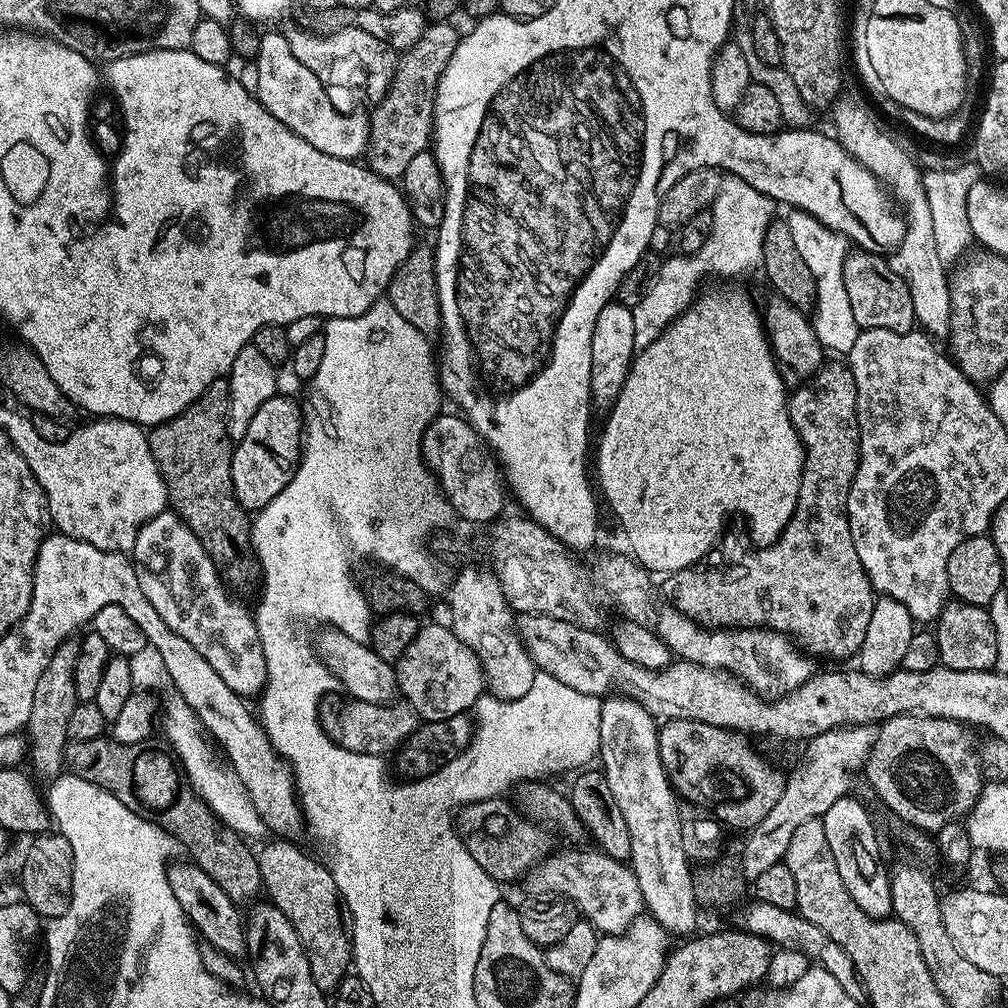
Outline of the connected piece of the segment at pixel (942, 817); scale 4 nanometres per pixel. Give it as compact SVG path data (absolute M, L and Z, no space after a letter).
M895 716L879 725L876 741L868 755L866 765L868 780L872 783L877 798L898 819L905 820L912 830L935 834L944 824L967 817L978 802L986 781L980 765L978 740L975 740L968 732L971 731L958 720L930 718L929 716Z

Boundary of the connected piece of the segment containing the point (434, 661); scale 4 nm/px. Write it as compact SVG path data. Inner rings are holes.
M446 624L423 625L394 667L399 693L424 722L445 721L467 713L486 688L480 659Z

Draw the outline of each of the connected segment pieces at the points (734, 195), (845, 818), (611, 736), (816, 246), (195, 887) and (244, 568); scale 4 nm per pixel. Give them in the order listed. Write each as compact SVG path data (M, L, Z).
M733 176L721 179L720 191L711 206L712 225L706 242L692 255L675 254L663 259L659 274L648 294L632 308L634 314L635 346L637 351L658 339L673 320L681 315L697 299L698 286L712 276L736 276L752 268L762 266L762 242L766 230L775 219L776 203L762 196L746 182Z
M845 798L834 802L824 815L826 842L830 842L830 850L834 854L834 862L838 865L838 874L842 874L842 882L846 882L846 890L850 890L850 898L858 902L866 914L879 920L892 916L892 899L890 898L890 868L886 863L880 864L880 840L876 837L876 828L868 817L868 812L853 798Z
M609 695L601 703L600 709L602 722L600 723L598 760L599 763L604 763L602 771L610 786L610 794L614 794L614 802L618 802L618 810L622 810L622 818L626 818L626 826L630 830L630 850L632 851L630 867L638 878L644 907L670 934L688 932L696 924L696 911L698 911L696 887L692 884L693 873L690 871L690 862L682 850L681 805L678 803L672 783L668 781L658 750L660 737L658 721L637 700L631 700L629 696Z
M791 209L786 219L790 234L793 235L794 246L815 278L816 307L812 312L812 321L816 337L827 351L846 356L854 348L862 331L855 321L844 278L844 264L850 242L847 237L826 228L813 215L800 209Z
M191 862L185 864L168 864L168 881L174 898L178 898L178 906L182 906L184 917L192 925L197 937L201 941L210 943L214 949L220 950L233 958L245 955L244 921L241 909L202 869Z
M227 379L210 382L186 411L155 425L148 432L148 445L166 482L171 511L179 515L203 542L224 580L236 589L257 583L258 561L250 554L252 526L249 513L238 502L232 485L234 444L228 438L229 398Z

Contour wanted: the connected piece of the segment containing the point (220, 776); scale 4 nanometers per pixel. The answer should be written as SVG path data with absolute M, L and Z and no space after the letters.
M175 694L169 696L169 700L162 704L162 715L159 717L158 724L160 728L164 727L164 736L172 743L173 749L171 748L171 751L174 753L188 783L196 791L197 796L207 804L209 810L216 815L216 819L225 828L235 833L237 837L249 838L248 836L265 835L264 824L260 821L259 814L254 810L248 792L242 786L238 774L221 759L213 741L198 731L198 721L194 710L190 710L190 706L186 706L182 697Z

